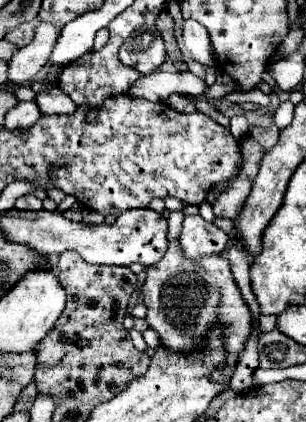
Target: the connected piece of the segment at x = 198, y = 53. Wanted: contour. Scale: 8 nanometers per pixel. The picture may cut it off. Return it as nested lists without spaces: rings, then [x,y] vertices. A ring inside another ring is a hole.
[[[185,20],[183,28],[181,28],[181,38],[183,38],[183,44],[195,62],[199,62],[203,66],[215,64],[213,46],[211,46],[209,32],[205,26],[201,26],[195,20]]]

